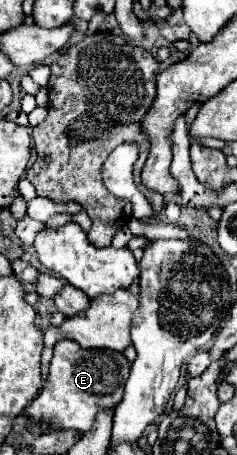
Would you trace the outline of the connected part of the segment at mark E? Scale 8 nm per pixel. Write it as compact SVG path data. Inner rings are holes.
M60 340L54 346L50 374L44 390L34 398L26 416L32 420L46 420L54 428L74 428L90 432L100 410L114 410L124 394L124 384L130 374L130 362L122 352L114 350L86 350L78 342Z

